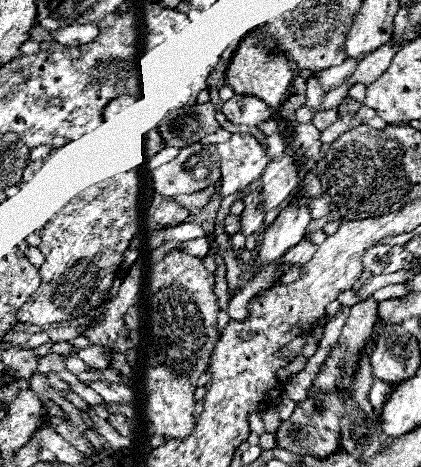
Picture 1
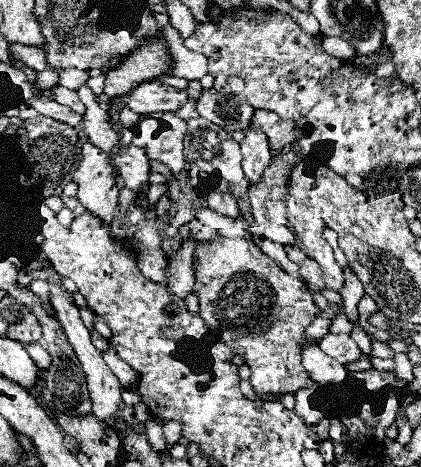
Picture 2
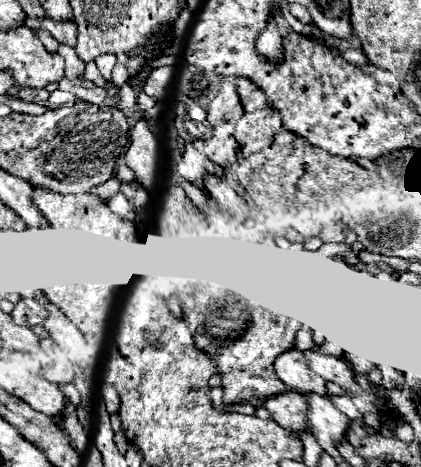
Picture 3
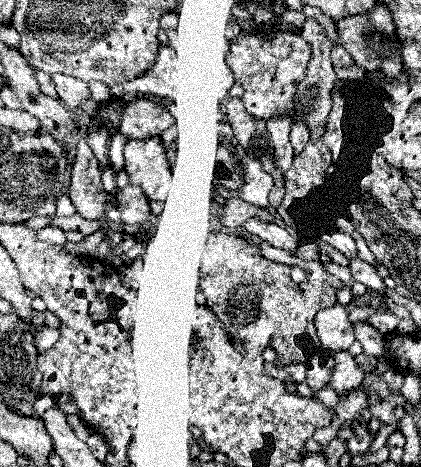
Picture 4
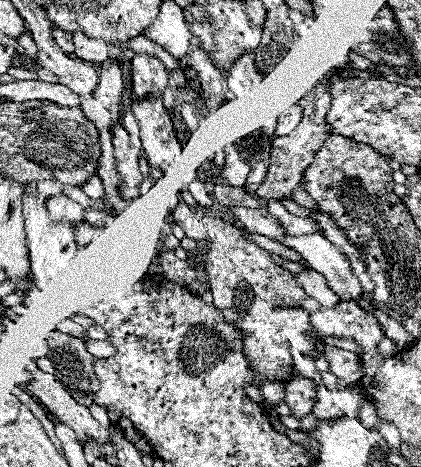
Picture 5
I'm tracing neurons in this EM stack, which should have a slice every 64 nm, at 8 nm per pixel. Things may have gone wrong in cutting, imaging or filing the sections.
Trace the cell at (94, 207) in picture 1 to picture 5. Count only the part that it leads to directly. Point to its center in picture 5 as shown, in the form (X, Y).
(355, 182)

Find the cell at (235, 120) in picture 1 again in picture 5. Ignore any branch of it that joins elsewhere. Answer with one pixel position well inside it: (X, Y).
(147, 75)

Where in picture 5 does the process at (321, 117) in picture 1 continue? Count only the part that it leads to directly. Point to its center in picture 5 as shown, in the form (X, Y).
(64, 40)

